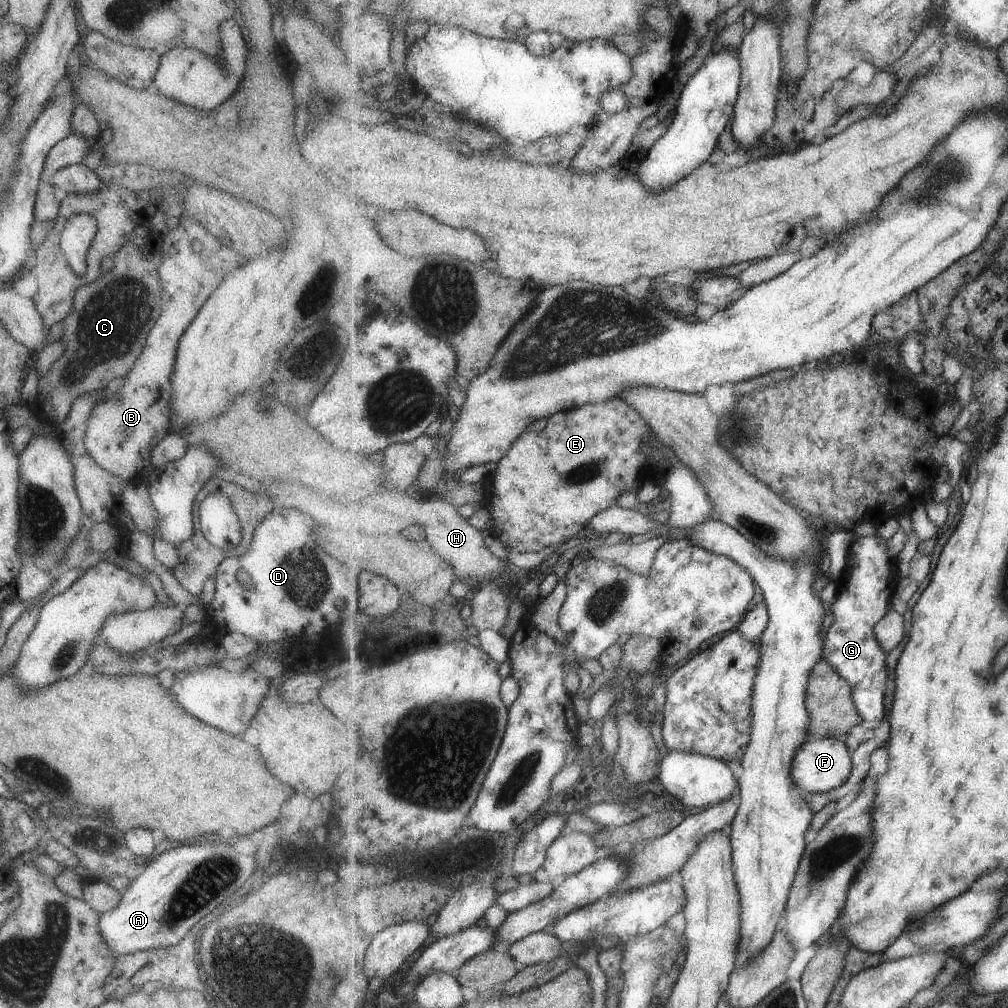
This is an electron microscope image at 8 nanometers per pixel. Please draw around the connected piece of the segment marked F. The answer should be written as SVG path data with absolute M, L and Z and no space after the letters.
M837 737L811 738L807 744L799 750L795 760L795 781L805 793L827 793L844 786L851 777L854 768L854 758L851 747L838 740Z

